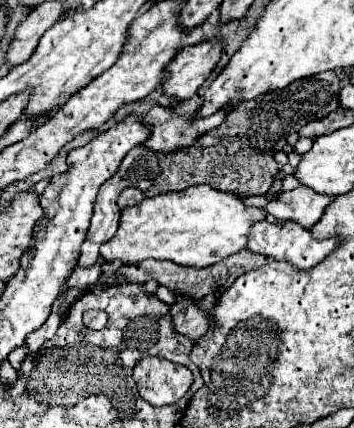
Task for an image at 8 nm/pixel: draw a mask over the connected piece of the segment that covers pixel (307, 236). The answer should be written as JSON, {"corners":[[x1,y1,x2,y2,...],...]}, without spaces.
{"corners":[[255,222,247,234,247,250,251,250,253,254,273,258,273,260,289,262,295,270,309,270,317,266,335,248,335,244,337,244,337,238,313,240,311,232,301,228,297,222,285,222,281,228,269,222]]}

